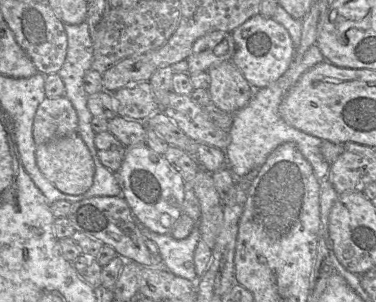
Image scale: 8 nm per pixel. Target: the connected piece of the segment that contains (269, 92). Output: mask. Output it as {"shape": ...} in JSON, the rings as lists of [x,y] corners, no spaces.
{"shape":[[[312,45],[300,60],[292,62],[277,81],[267,87],[254,90],[249,103],[234,114],[233,123],[228,130],[231,142],[225,150],[225,154],[226,166],[235,178],[249,177],[252,173],[257,172],[279,145],[291,142],[309,162],[316,178],[319,181],[327,180],[330,164],[321,153],[323,140],[286,124],[279,115],[279,105],[288,91],[307,70],[324,60],[318,46]]]}

